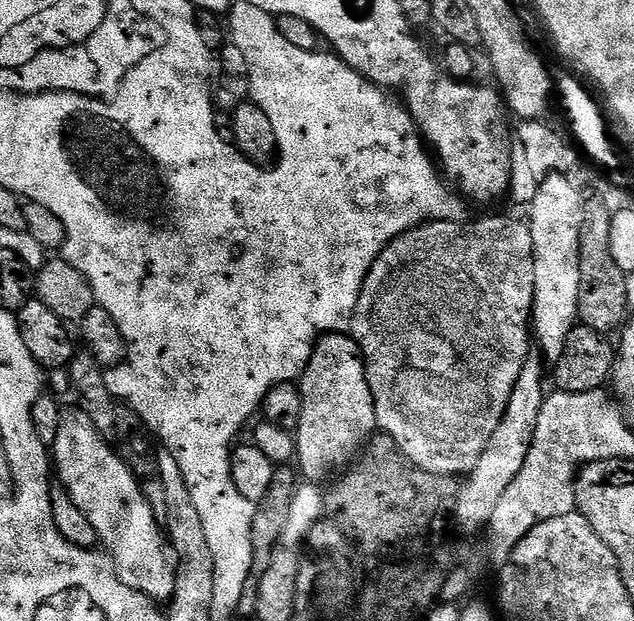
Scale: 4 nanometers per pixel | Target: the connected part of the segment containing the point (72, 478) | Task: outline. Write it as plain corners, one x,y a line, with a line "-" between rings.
79,407
65,408
60,415
57,441
50,447
54,458
54,473
58,476
59,484
66,487
70,499
74,499
78,511
90,519
90,527
94,527
99,544
103,546
112,564
116,566
122,583
126,587
134,587
134,591
145,593
150,600
157,603
167,603
174,595
174,583
178,571
178,559
174,547
170,544
161,518
154,515
150,503
142,488
142,481
134,472
127,460
123,461
110,446
107,445
105,434
94,427
90,415
86,415

